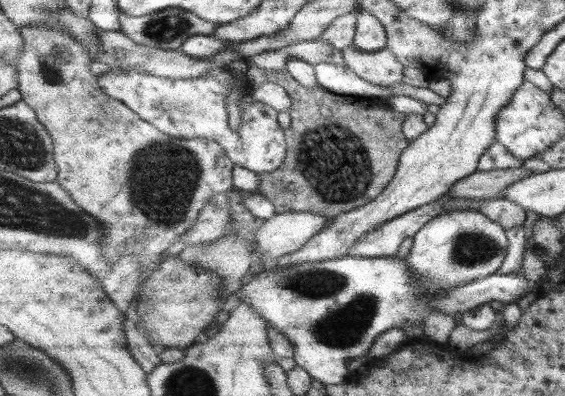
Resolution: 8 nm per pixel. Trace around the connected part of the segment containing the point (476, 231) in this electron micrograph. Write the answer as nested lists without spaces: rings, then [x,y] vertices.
[[[476,210],[443,212],[432,219],[427,226],[422,227],[413,238],[414,246],[404,262],[415,274],[419,286],[428,288],[429,298],[434,290],[447,291],[449,288],[459,287],[470,281],[494,275],[502,268],[506,254],[508,254],[508,246],[510,246],[506,238],[506,229],[500,223],[488,218],[483,212]]]

